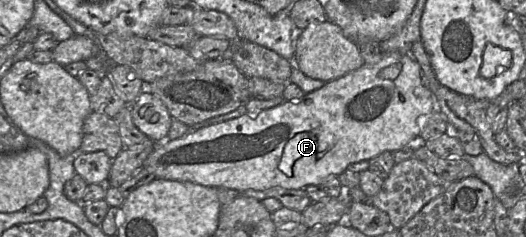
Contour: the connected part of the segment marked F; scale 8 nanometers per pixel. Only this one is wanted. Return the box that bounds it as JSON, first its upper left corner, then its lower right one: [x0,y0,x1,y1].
[143,52,435,192]

